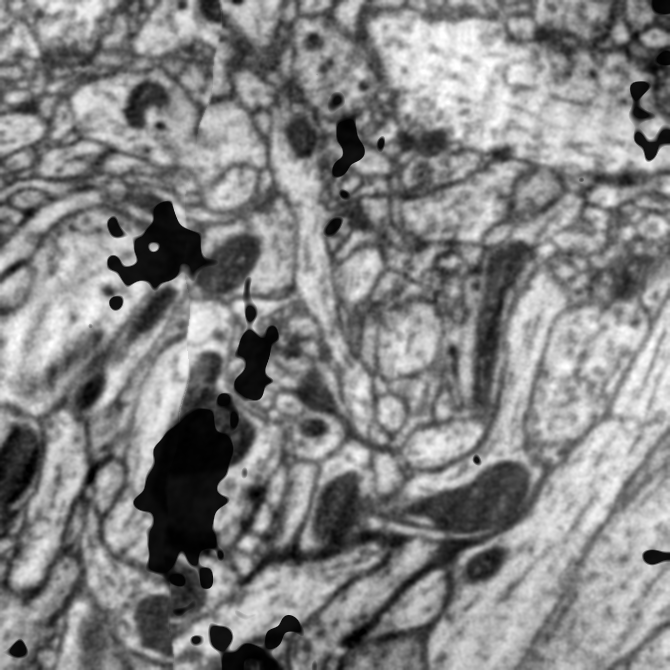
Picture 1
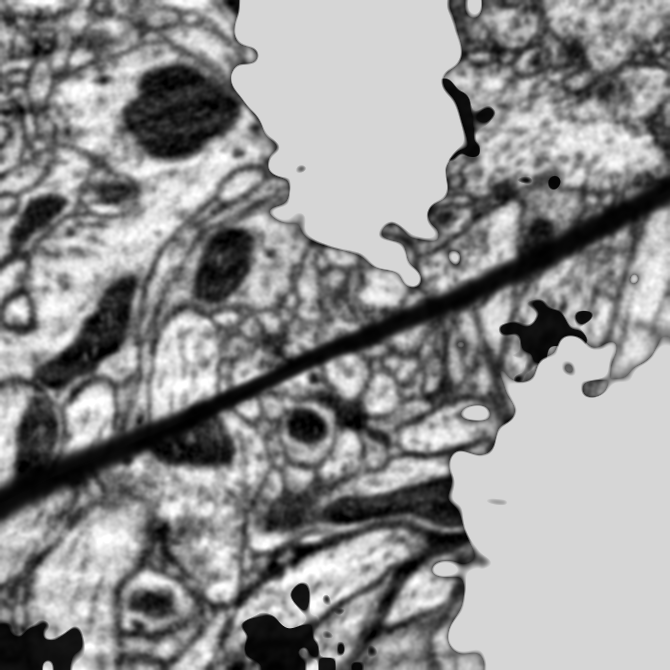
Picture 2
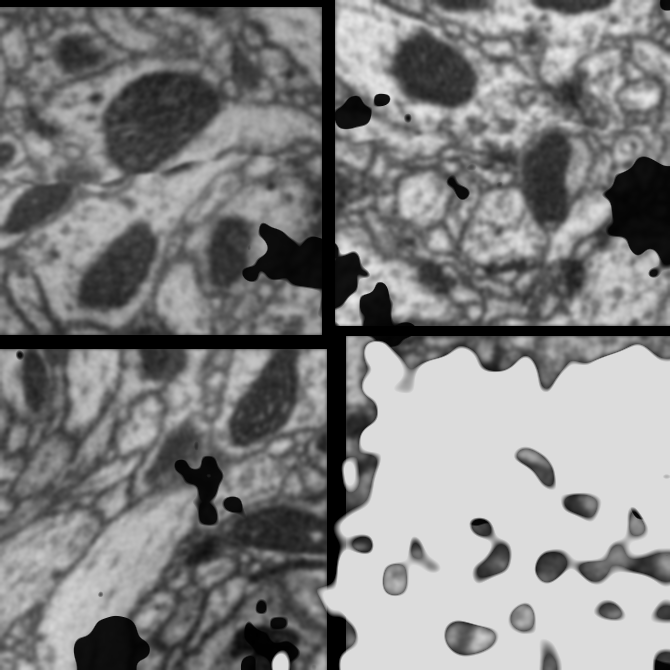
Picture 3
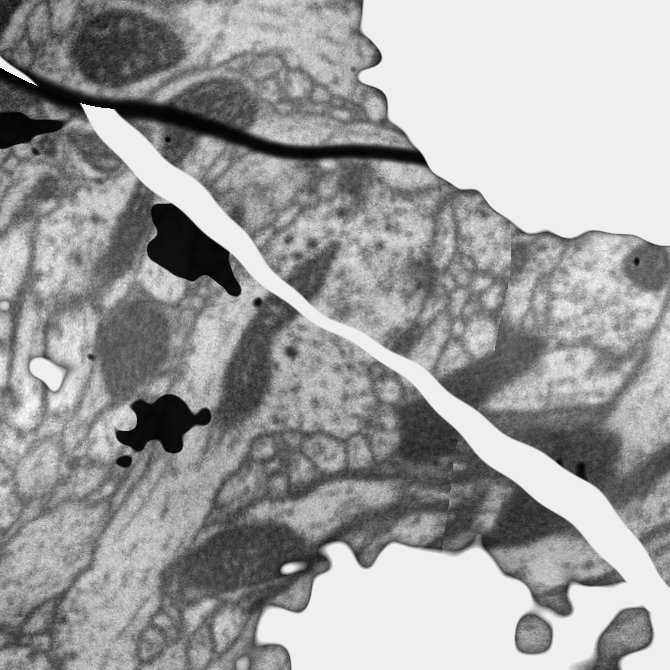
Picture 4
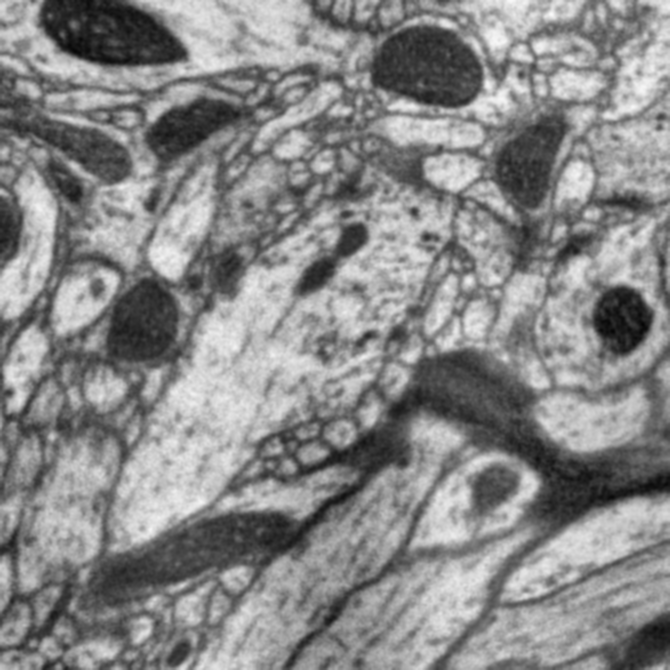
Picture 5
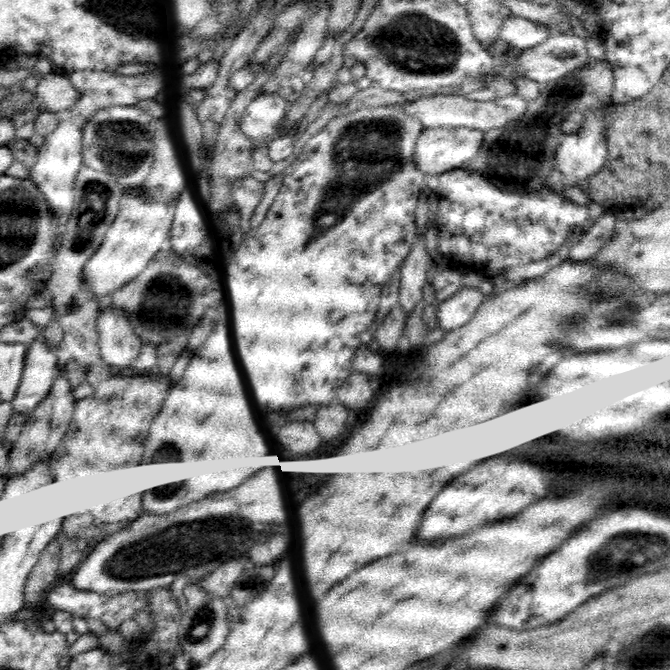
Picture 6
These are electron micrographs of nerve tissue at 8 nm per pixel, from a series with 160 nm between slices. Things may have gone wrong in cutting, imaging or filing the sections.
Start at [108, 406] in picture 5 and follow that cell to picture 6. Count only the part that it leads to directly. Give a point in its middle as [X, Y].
[119, 347]

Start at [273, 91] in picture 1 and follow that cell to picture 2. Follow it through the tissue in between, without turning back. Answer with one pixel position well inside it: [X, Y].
[198, 38]

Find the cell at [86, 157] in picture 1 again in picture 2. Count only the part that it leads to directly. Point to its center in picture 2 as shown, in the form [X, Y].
[27, 175]

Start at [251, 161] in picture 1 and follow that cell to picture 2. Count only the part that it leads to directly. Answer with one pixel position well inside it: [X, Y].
[86, 289]

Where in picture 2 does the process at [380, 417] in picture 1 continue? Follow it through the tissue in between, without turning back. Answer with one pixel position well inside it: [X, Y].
[384, 396]

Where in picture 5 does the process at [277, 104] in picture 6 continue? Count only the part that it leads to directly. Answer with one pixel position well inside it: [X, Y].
[292, 147]

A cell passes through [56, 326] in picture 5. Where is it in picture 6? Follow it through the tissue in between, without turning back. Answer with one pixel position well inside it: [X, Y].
[132, 242]

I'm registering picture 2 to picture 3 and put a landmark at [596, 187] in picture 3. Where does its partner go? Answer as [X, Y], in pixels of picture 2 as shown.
[592, 205]

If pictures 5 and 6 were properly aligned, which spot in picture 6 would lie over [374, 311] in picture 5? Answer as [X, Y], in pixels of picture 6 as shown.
[344, 311]

